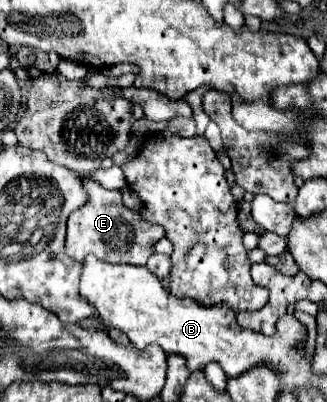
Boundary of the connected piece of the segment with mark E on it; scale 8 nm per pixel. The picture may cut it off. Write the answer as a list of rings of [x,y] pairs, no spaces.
[[[100,188],[98,194],[90,196],[86,206],[82,206],[80,210],[70,214],[70,218],[68,218],[68,236],[66,236],[66,254],[72,256],[78,262],[84,262],[84,258],[88,254],[94,254],[104,262],[126,262],[126,264],[144,266],[146,260],[154,254],[154,244],[160,238],[164,238],[164,228],[162,226],[150,224],[150,222],[142,220],[136,212],[128,210],[120,200],[120,192],[108,192],[108,190]]]

